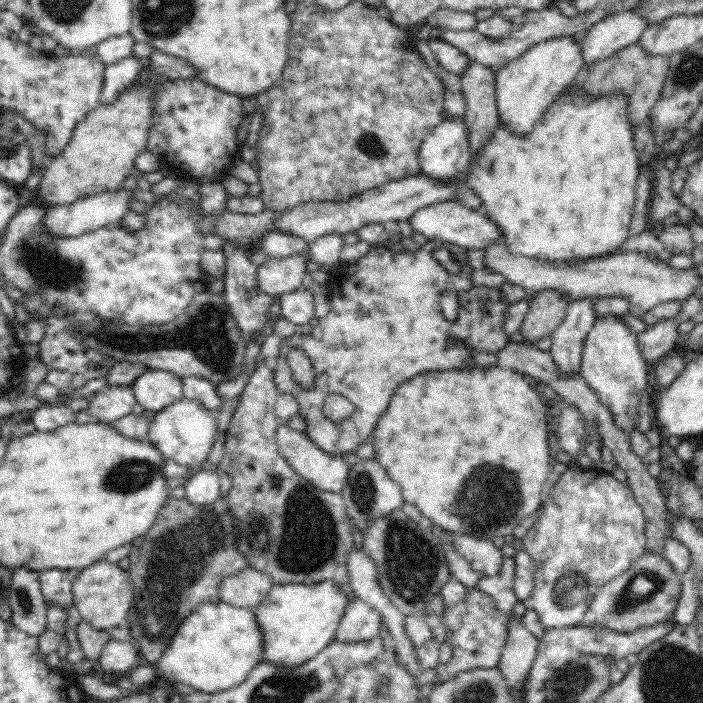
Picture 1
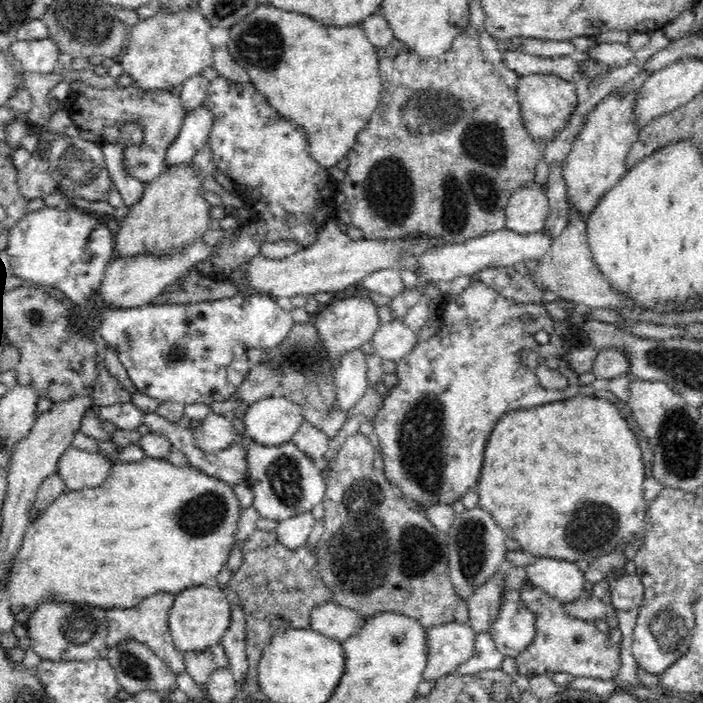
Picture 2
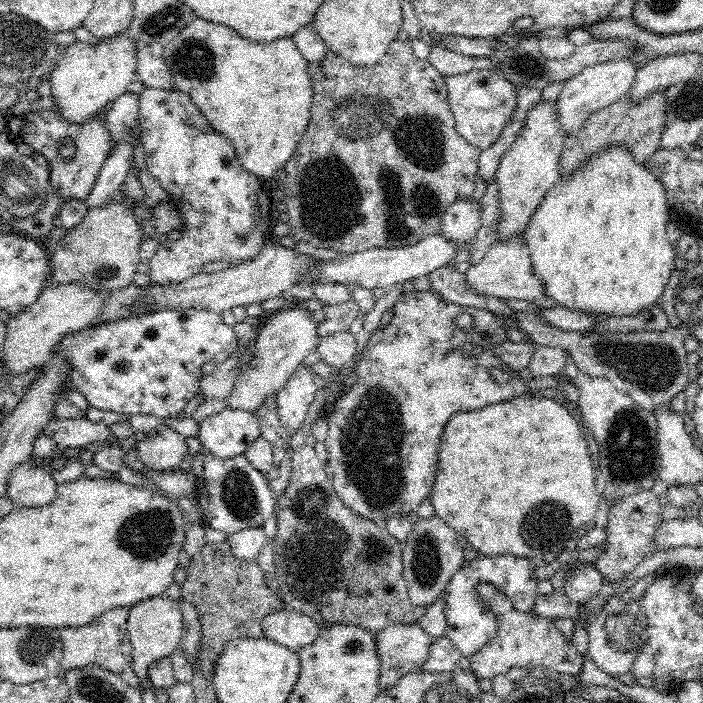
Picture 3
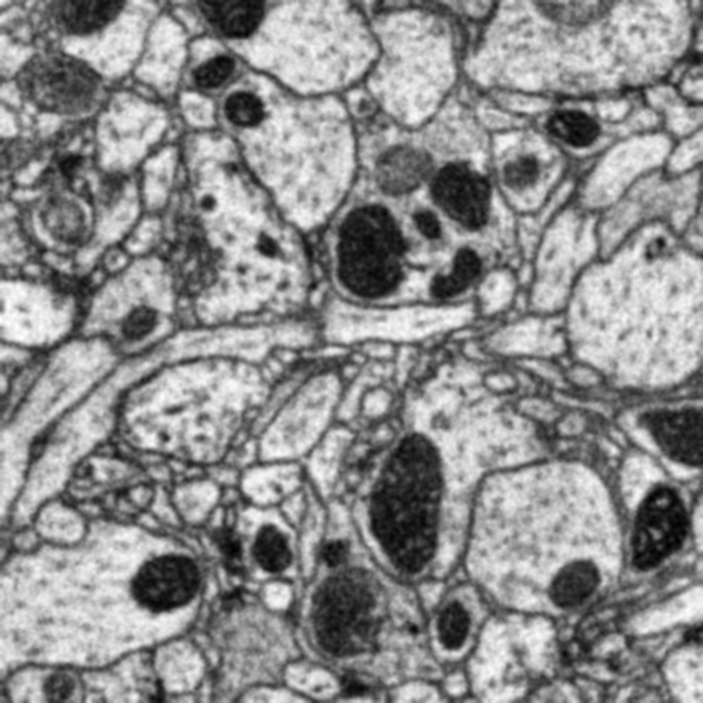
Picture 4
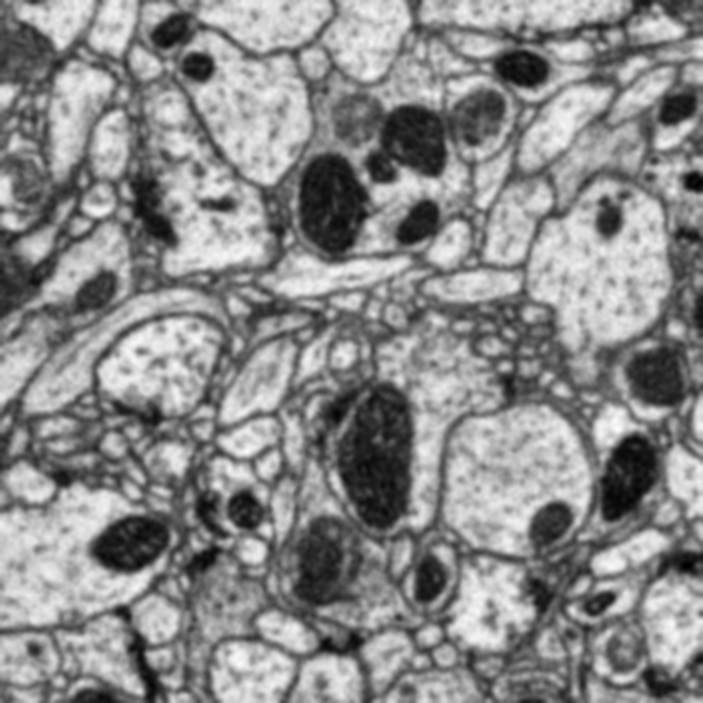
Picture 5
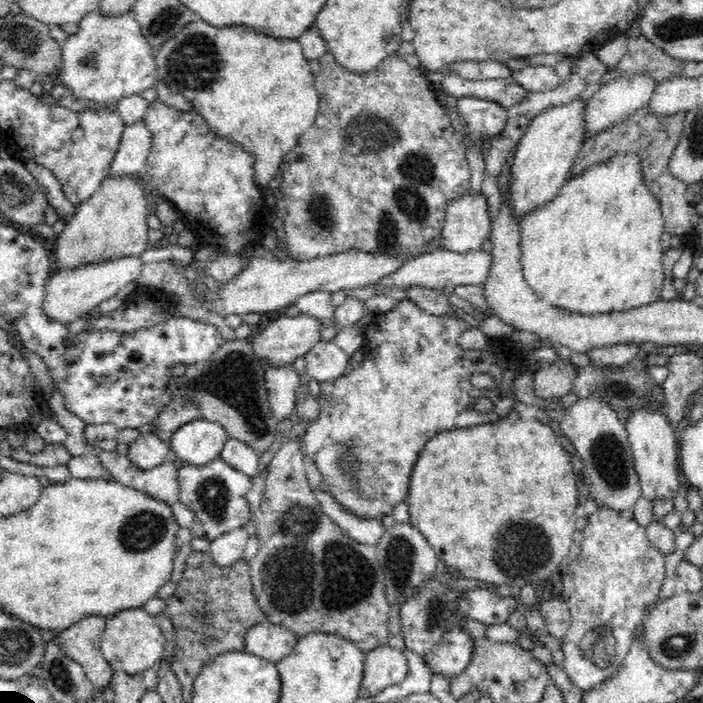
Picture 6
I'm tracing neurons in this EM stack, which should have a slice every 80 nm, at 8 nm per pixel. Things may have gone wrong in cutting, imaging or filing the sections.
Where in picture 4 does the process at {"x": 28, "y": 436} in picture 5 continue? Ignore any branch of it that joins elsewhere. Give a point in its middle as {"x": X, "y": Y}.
{"x": 93, "y": 422}

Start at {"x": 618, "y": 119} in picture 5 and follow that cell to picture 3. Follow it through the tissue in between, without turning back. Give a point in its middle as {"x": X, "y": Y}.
{"x": 658, "y": 72}

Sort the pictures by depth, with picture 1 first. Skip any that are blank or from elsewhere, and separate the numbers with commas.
1, 6, 2, 3, 4, 5

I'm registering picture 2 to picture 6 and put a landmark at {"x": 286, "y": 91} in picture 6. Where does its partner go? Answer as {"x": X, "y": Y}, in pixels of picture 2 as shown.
{"x": 350, "y": 67}

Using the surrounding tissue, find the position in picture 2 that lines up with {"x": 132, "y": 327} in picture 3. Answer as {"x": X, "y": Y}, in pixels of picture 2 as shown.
{"x": 189, "y": 314}

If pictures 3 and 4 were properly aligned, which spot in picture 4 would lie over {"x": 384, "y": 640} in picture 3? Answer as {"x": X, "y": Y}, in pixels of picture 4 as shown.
{"x": 407, "y": 693}

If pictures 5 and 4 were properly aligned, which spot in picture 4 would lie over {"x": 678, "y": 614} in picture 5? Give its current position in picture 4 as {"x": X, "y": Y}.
{"x": 702, "y": 679}

